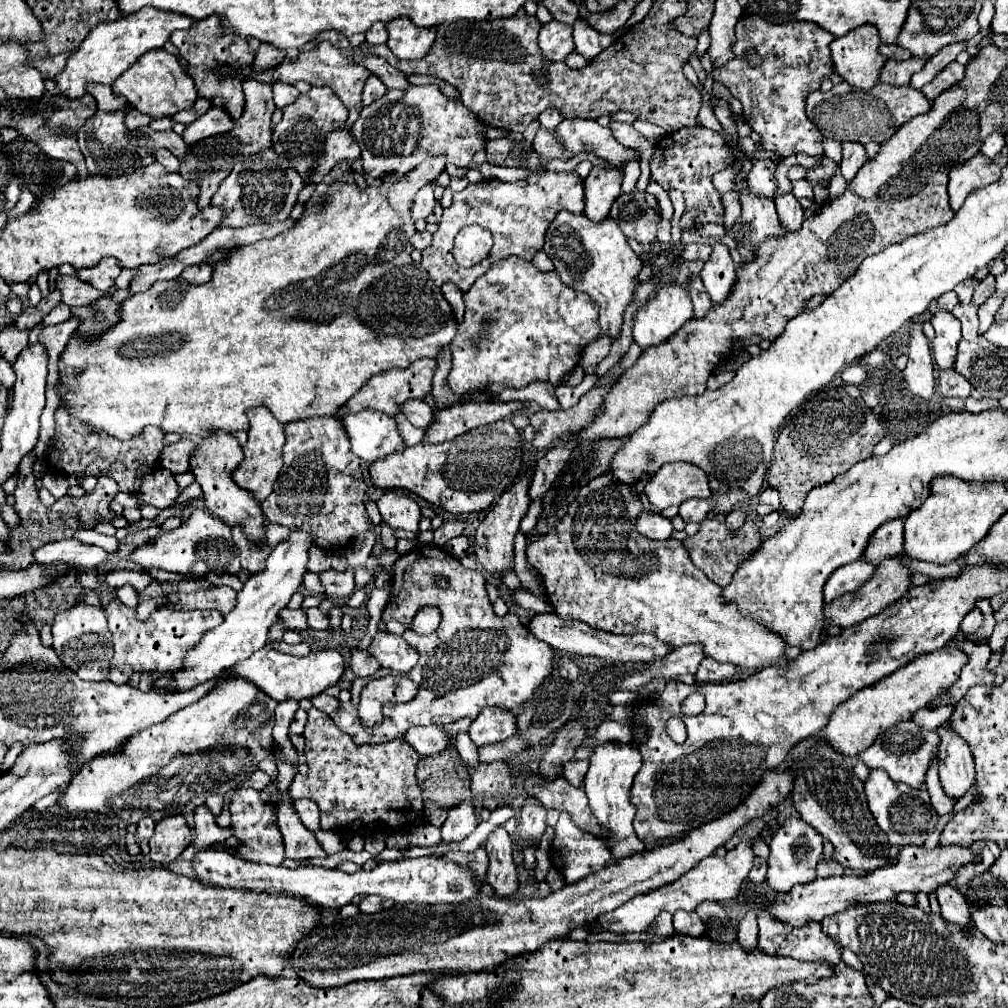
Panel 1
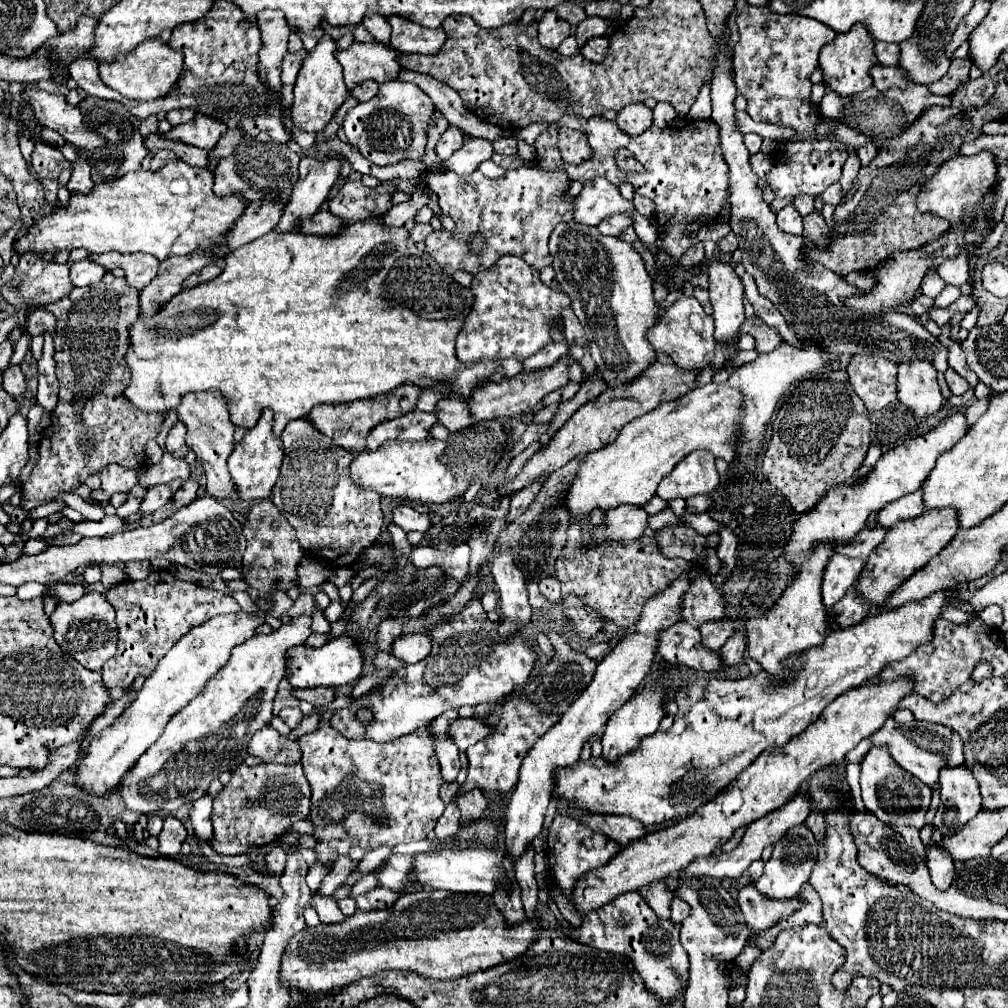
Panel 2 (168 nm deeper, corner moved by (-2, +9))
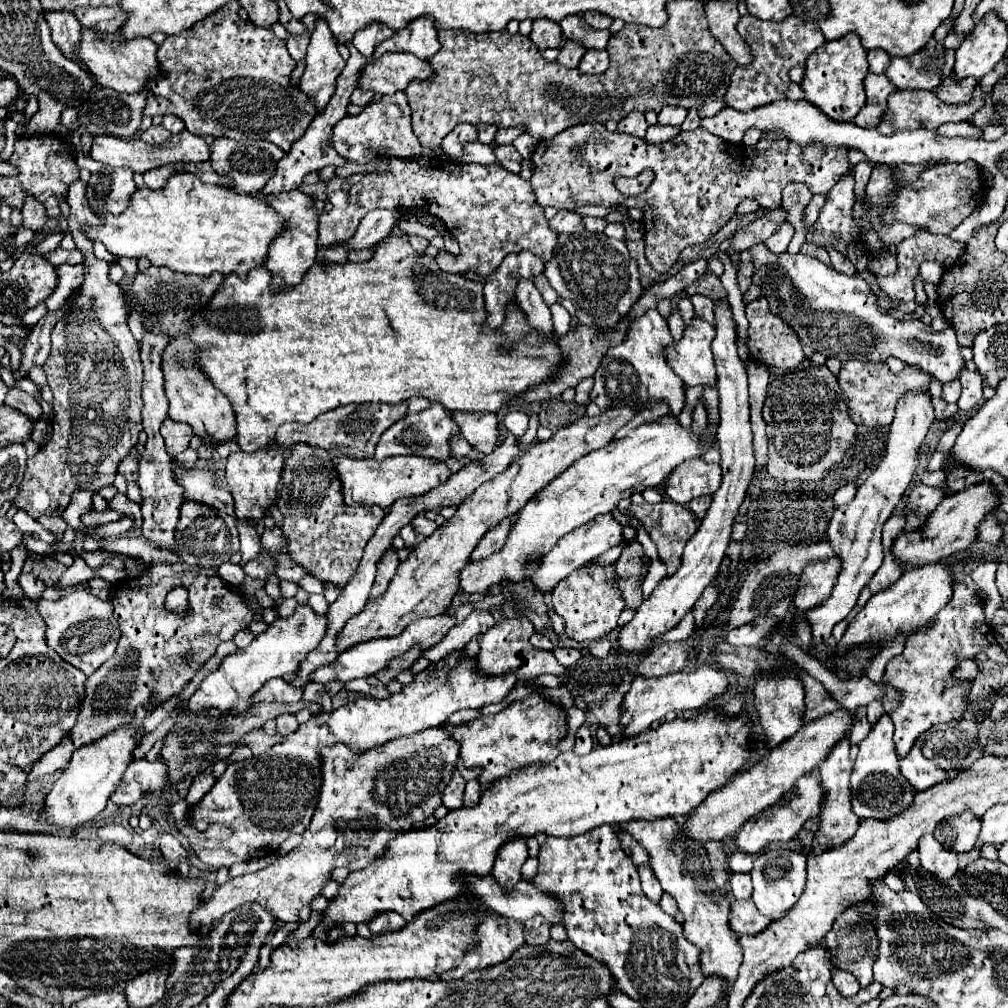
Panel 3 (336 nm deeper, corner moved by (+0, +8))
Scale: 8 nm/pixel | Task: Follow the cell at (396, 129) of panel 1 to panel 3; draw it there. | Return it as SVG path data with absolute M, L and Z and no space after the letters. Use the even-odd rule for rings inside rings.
M404 91L394 95L384 95L378 101L370 101L362 113L346 115L342 121L334 125L334 149L342 153L348 161L368 163L382 155L394 155L402 159L414 159L420 155L420 141L412 131L412 111Z

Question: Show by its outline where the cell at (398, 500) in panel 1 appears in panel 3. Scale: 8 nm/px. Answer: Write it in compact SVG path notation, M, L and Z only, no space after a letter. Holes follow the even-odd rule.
M416 515L416 517L410 521L410 525L412 525L412 529L414 529L416 533L420 533L422 537L428 537L428 535L432 535L432 533L434 533L434 529L438 527L434 521L426 519L424 515Z

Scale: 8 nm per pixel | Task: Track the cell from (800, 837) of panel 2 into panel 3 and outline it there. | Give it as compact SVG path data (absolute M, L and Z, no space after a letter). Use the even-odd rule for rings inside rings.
M776 849L766 855L760 855L754 861L754 869L750 871L754 883L752 901L762 911L762 915L778 919L782 917L782 913L786 913L786 909L790 909L790 905L800 899L802 889L806 885L806 861L808 855L798 849Z

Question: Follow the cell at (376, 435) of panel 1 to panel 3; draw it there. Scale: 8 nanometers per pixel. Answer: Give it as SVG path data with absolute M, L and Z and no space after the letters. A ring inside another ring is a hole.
M432 403L430 409L420 411L420 413L406 413L400 421L396 421L390 429L386 429L386 433L382 433L382 437L376 445L374 457L386 459L392 455L420 455L420 457L444 461L450 457L448 439L452 435L458 435L458 425L454 425L454 421L446 413L446 409L442 409L442 405Z

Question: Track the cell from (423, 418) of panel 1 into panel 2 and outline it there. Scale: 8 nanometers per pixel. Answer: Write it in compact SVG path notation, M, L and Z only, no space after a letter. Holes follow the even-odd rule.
M442 398L438 402L438 420L450 432L456 432L456 430L462 430L462 428L468 428L474 424L468 404L458 398Z

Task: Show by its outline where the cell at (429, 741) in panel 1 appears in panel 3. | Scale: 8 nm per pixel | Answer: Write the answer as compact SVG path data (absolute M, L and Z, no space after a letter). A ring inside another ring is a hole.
M454 769L450 783L448 783L448 785L444 787L444 791L442 791L442 795L444 795L442 801L444 801L444 805L446 805L448 809L460 809L460 807L462 807L464 785L466 785L466 781L464 781L462 775L458 773L458 769Z

